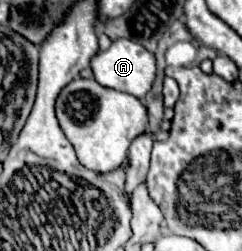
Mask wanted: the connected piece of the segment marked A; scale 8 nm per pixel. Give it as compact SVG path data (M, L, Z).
M126 38L114 40L108 50L98 52L92 58L92 70L94 70L94 78L96 78L98 84L102 84L106 88L114 88L118 92L132 94L136 98L144 98L150 92L152 82L156 78L154 54L148 52L142 44L132 42L132 40L126 40Z

